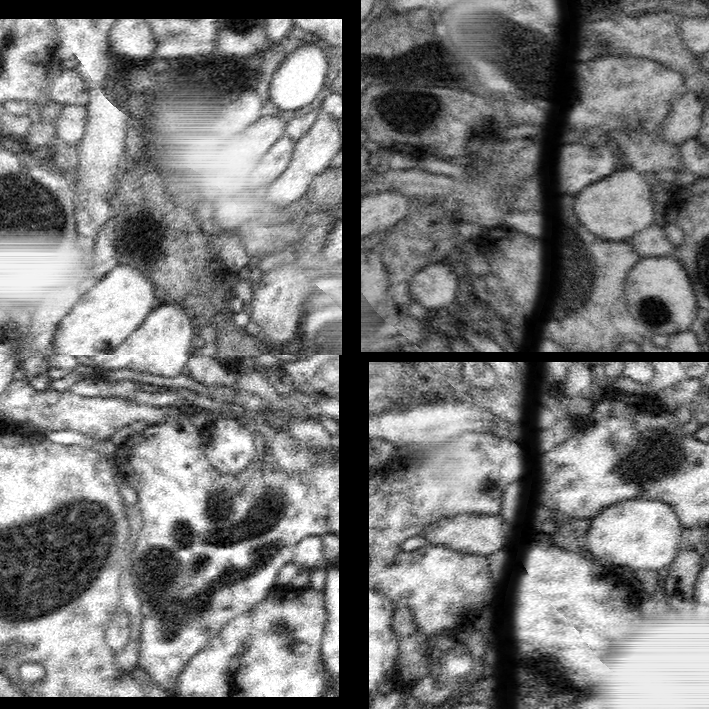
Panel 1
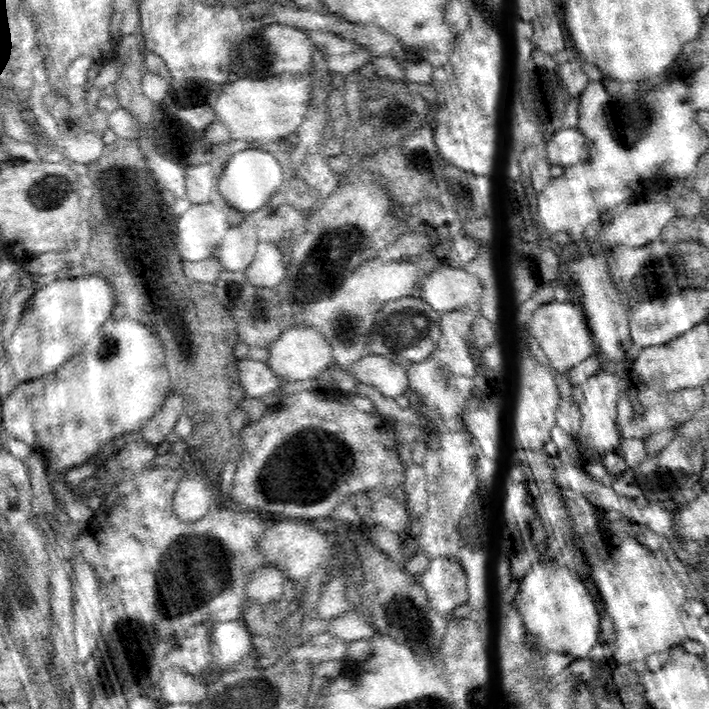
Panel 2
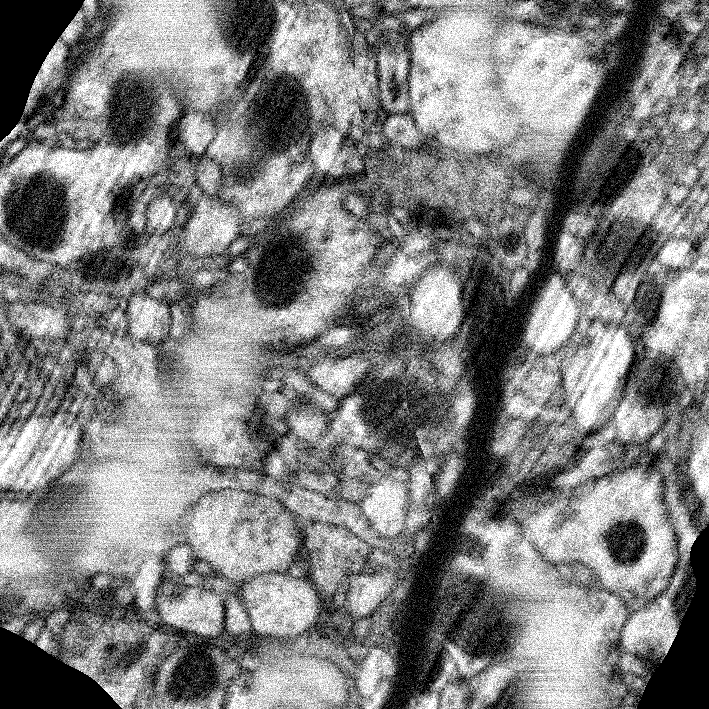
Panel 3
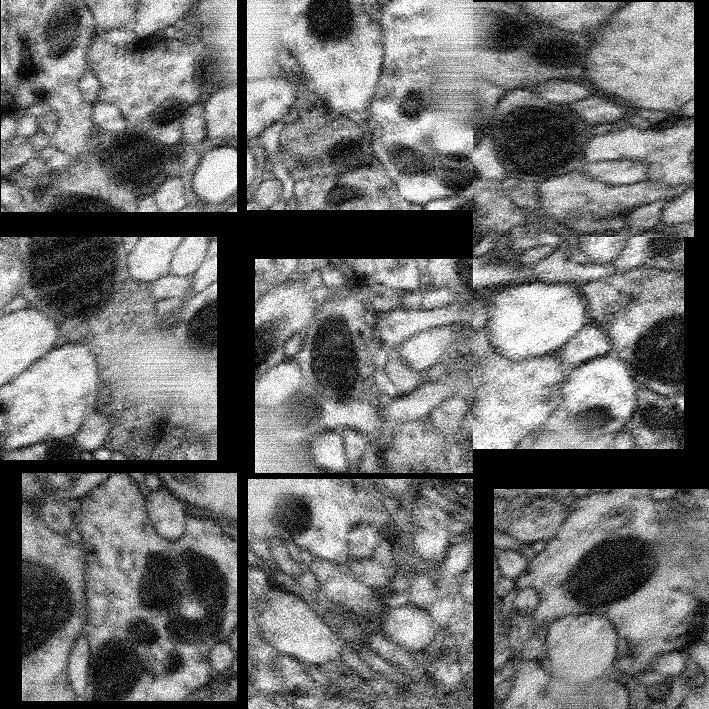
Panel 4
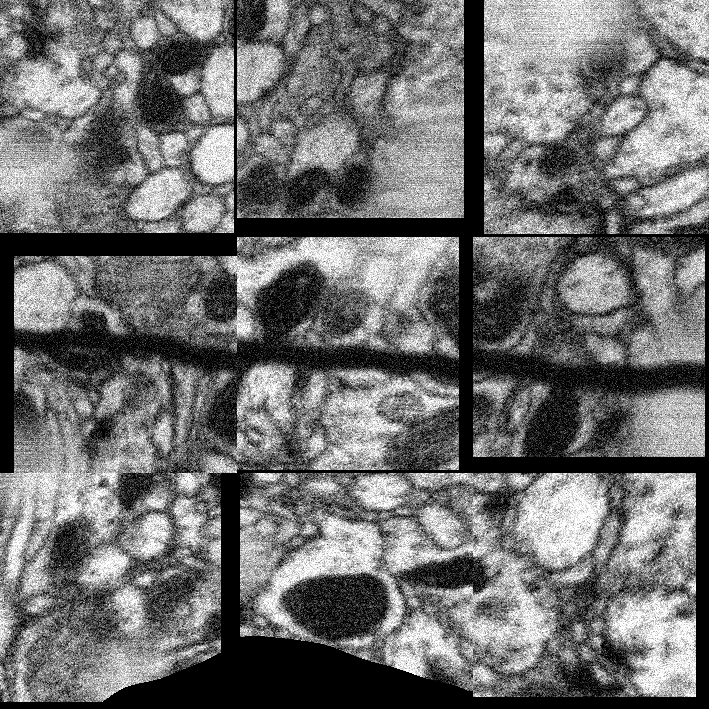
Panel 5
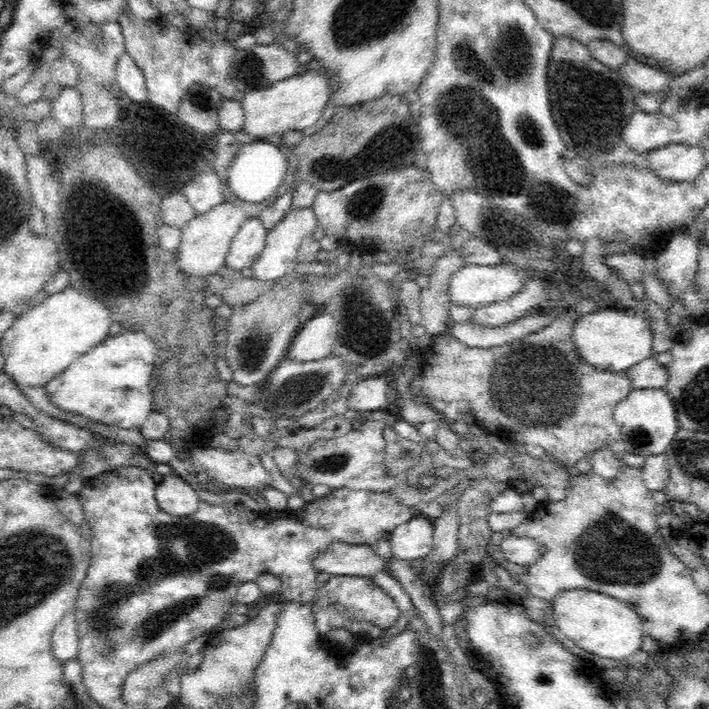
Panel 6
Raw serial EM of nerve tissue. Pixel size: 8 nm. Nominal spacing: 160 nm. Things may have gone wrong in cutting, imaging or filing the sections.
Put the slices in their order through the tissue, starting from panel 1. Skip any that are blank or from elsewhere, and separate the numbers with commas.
1, 6, 4, 3, 2, 5

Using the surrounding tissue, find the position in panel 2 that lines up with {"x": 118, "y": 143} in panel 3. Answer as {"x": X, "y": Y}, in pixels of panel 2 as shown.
{"x": 287, "y": 701}

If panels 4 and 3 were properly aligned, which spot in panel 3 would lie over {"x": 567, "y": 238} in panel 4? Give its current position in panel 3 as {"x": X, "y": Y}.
{"x": 346, "y": 672}

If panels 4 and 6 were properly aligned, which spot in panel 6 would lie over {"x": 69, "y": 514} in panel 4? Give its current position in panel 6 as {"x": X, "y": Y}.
{"x": 84, "y": 496}

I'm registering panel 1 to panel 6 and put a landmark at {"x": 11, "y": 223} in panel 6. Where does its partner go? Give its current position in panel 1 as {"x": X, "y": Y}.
{"x": 49, "y": 231}

